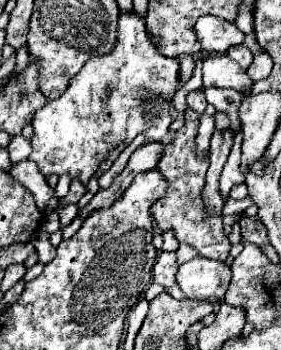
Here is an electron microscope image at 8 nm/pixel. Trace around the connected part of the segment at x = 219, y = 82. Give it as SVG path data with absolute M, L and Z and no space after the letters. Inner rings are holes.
M211 56L203 62L203 84L205 88L233 88L241 90L251 86L251 78L241 66L237 66L229 56Z

